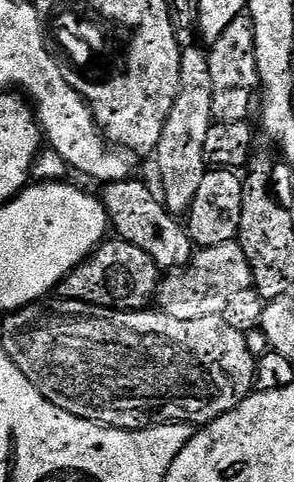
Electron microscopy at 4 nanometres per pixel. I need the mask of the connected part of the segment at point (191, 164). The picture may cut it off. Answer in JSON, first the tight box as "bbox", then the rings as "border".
{"bbox":[157,47,213,214],"border":[[[202,47],[199,48],[182,49],[178,96],[173,102],[173,108],[163,127],[157,149],[161,162],[162,181],[165,184],[163,203],[167,205],[167,211],[172,214],[186,213],[193,198],[197,198],[201,178],[209,168],[207,159],[203,155],[205,154],[205,134],[209,134],[213,123],[212,79],[209,78],[208,55]]]}

